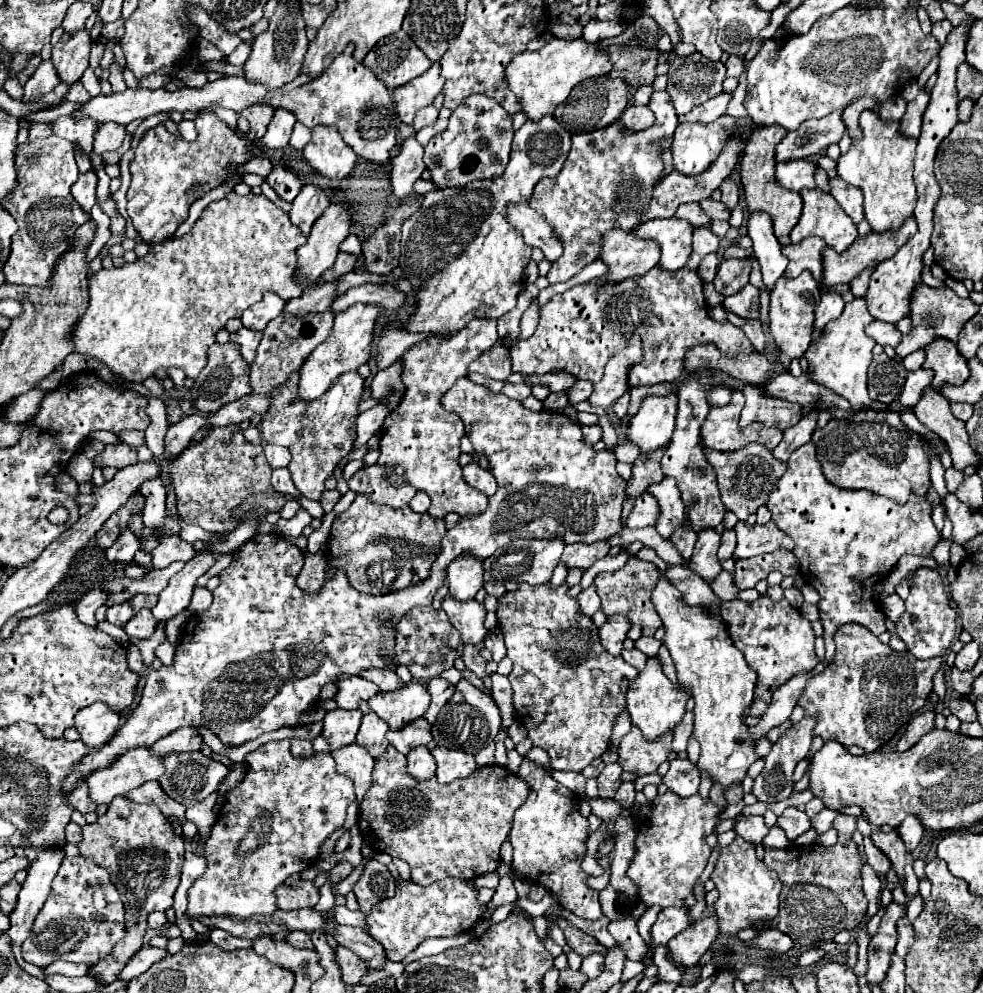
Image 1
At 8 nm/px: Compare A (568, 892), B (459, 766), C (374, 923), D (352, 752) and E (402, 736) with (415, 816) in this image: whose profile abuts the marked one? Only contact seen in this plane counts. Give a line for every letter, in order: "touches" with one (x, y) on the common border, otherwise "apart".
A: touches (521, 804)
B: touches (456, 779)
C: touches (438, 880)
D: touches (370, 781)
E: touches (397, 749)

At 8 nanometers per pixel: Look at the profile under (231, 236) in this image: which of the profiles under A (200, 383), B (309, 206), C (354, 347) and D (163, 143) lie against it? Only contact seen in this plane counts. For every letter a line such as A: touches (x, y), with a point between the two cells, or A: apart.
A: touches (206, 359)
B: touches (296, 225)
C: apart
D: touches (161, 242)

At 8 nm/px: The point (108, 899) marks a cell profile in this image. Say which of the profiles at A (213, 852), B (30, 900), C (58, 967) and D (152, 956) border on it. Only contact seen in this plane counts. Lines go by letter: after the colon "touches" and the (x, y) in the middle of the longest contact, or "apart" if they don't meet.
A: apart
B: touches (43, 902)
C: touches (67, 961)
D: apart

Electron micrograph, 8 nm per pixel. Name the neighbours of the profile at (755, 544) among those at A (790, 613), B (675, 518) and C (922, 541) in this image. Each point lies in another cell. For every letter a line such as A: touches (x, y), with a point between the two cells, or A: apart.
A: apart
B: apart
C: touches (784, 532)

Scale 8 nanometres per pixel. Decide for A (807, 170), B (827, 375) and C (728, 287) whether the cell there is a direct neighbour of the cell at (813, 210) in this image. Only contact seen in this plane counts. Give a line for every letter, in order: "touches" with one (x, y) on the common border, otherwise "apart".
A: touches (807, 188)
B: apart
C: apart

